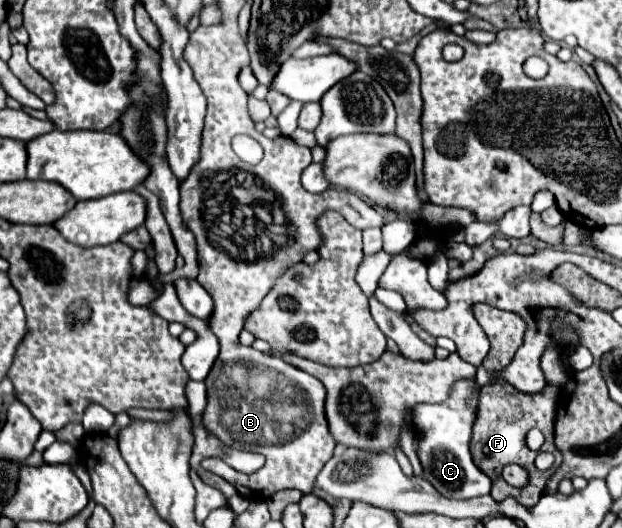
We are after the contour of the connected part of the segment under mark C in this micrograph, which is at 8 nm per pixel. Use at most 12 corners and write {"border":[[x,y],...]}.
{"border":[[476,377],[412,413],[424,477],[444,497],[490,493],[474,465]]}

